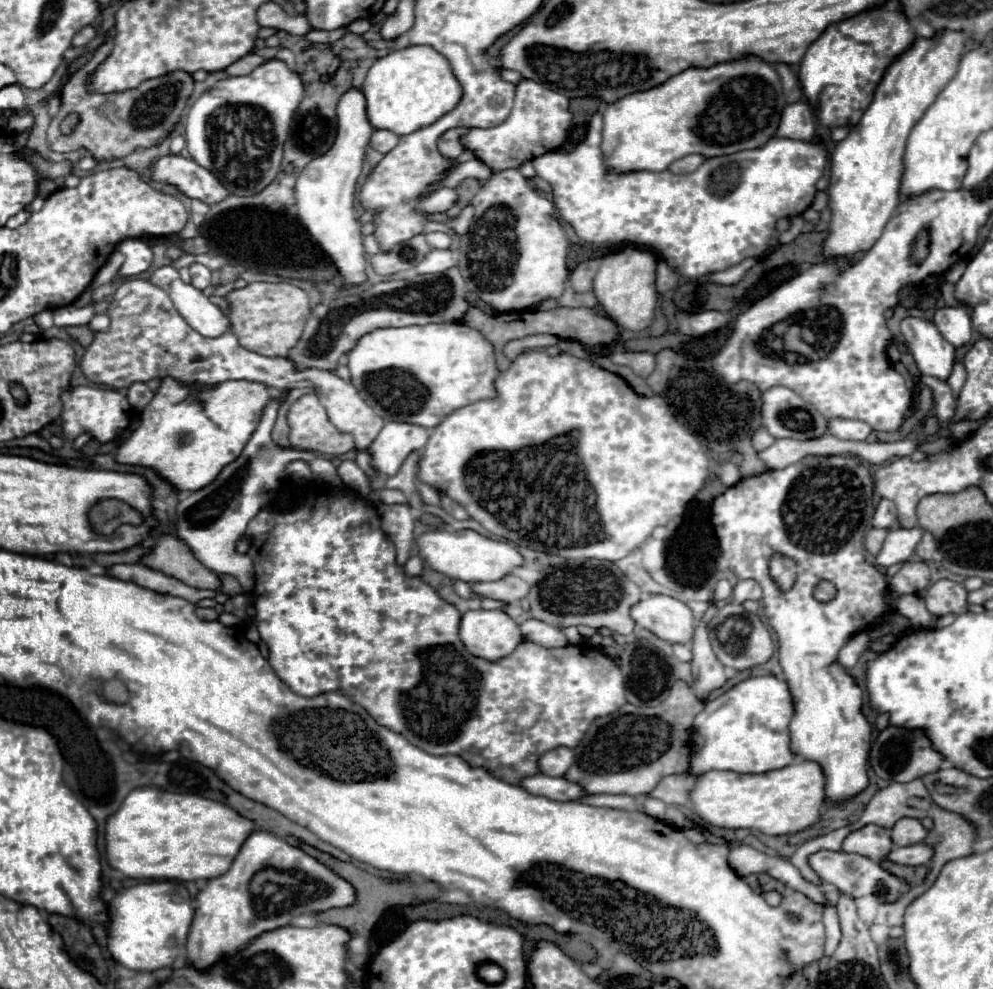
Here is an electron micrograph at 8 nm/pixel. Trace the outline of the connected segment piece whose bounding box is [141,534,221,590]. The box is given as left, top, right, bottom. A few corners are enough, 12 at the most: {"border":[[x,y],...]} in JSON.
{"border":[[163,534],[143,566],[193,588],[217,590],[217,574],[199,566],[187,546]]}

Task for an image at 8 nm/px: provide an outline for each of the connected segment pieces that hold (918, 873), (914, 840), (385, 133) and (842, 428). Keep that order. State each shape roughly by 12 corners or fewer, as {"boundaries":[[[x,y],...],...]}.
{"boundaries":[[[891,860],[883,866],[887,872],[921,884],[929,866],[901,866]],[[901,818],[891,828],[895,846],[925,842],[927,830],[915,818]],[[375,130],[369,144],[381,154],[393,150],[399,136]],[[829,420],[839,440],[867,440],[871,426],[859,420]]]}

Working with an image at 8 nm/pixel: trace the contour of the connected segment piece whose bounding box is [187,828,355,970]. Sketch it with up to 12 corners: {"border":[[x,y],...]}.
{"border":[[259,828],[195,902],[205,970],[355,888]]}

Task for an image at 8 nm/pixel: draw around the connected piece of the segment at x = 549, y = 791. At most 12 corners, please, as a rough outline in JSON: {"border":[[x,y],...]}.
{"border":[[527,776],[519,782],[529,794],[559,802],[577,800],[579,786],[565,778]]}

